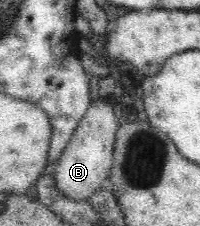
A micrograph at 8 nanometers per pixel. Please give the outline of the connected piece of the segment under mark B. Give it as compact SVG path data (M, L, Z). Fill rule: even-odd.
M100 98L87 108L85 115L79 120L73 137L67 147L53 165L51 176L55 178L55 191L61 192L61 201L71 198L77 202L89 202L90 197L109 179L110 169L113 165L114 145L118 113L115 112L115 103L111 99Z

